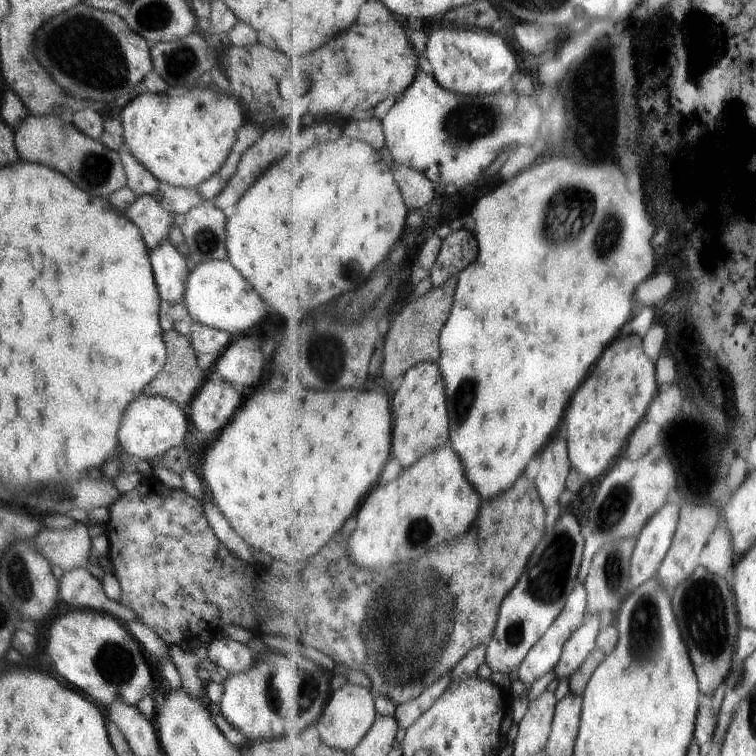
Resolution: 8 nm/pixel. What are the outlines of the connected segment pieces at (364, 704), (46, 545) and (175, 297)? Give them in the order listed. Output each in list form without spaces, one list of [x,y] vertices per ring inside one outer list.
[[[344,684],[342,688],[336,690],[331,696],[330,703],[327,705],[323,716],[317,723],[319,734],[323,743],[328,747],[343,749],[353,752],[370,733],[370,730],[377,722],[379,713],[376,711],[377,693],[356,684]]]
[[[76,522],[70,530],[40,529],[32,538],[34,550],[38,550],[50,566],[59,566],[64,571],[81,568],[88,570],[91,538],[89,527]]]
[[[166,240],[161,246],[155,247],[149,256],[160,298],[170,304],[184,305],[182,300],[189,270],[182,254]]]

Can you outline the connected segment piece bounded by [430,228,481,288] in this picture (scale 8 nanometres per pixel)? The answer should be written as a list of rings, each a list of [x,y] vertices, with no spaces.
[[[463,228],[454,231],[444,241],[440,258],[431,270],[431,279],[436,288],[444,286],[453,276],[459,277],[463,270],[474,264],[481,248],[474,230]]]

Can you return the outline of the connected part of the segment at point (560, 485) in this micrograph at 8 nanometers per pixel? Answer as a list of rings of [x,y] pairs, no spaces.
[[[558,436],[550,446],[546,446],[540,468],[542,470],[538,476],[538,490],[546,506],[550,508],[556,502],[560,502],[560,496],[568,489],[566,482],[573,468],[568,450],[568,438]]]

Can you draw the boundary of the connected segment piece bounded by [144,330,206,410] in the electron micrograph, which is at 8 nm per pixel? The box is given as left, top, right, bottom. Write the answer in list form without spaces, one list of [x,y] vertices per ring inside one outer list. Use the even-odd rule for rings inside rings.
[[[175,330],[163,332],[164,344],[167,350],[166,364],[158,373],[158,376],[146,386],[144,392],[148,396],[159,396],[172,400],[182,408],[188,410],[190,402],[194,400],[194,395],[205,383],[205,372],[200,369],[197,363],[197,354],[190,344],[189,337],[182,336]]]

